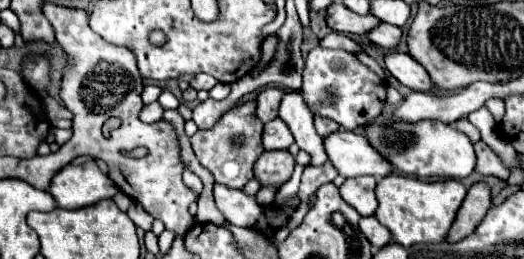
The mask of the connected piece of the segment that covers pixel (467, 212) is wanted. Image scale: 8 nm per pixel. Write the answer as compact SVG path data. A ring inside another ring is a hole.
M484 183L472 185L468 189L468 195L466 195L466 199L464 199L450 231L448 231L448 235L446 235L446 241L456 243L456 241L468 237L476 229L476 225L484 219L490 205L492 205L490 187L484 185Z

